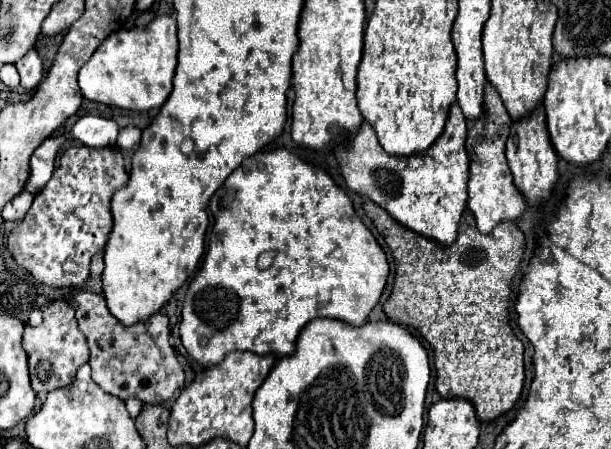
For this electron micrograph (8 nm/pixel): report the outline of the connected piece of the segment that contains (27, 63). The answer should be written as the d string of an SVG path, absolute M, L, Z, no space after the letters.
M31 48L21 60L17 60L17 70L21 76L21 86L25 90L33 90L39 86L41 78L43 78L43 64L41 58L37 56L37 52Z

